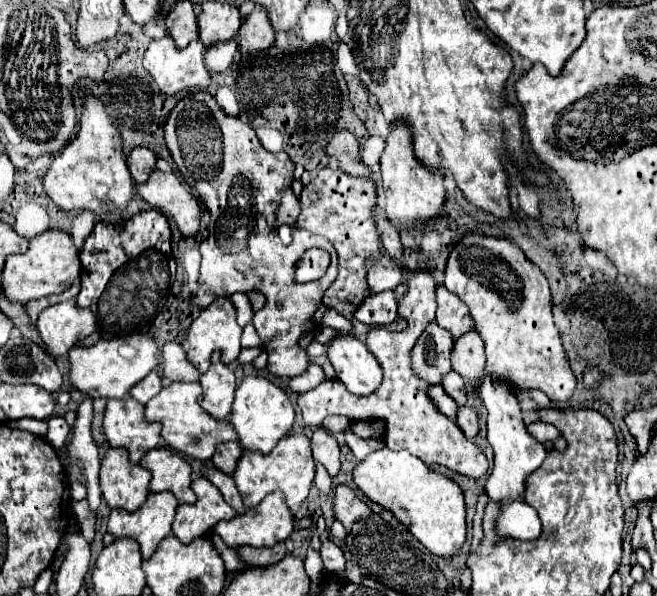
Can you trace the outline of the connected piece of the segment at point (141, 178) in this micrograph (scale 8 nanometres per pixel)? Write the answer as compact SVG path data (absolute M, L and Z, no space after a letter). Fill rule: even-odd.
M135 147L129 155L127 155L127 167L129 173L133 177L133 181L137 185L145 183L145 179L149 177L149 171L155 169L155 153L149 151L147 147Z

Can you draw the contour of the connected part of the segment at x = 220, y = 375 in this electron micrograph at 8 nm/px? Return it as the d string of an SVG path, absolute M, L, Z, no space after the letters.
M219 353L211 357L211 367L205 375L201 375L203 393L199 397L199 405L203 411L213 415L215 419L223 421L231 415L233 393L235 393L235 375L233 371L219 363Z

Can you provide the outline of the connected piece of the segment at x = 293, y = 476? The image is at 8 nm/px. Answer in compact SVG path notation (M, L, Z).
M305 435L283 437L269 455L261 455L257 451L245 451L233 473L233 479L241 493L245 509L253 509L265 495L269 495L271 491L277 491L277 489L285 495L287 507L293 507L293 505L297 507L309 495L313 477L315 477L315 461L311 457L309 437L305 437Z

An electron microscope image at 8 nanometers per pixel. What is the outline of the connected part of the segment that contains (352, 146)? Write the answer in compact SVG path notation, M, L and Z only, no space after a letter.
M339 131L339 135L333 135L331 143L325 147L327 157L335 157L339 161L341 171L353 177L369 177L375 179L373 171L359 161L359 141L351 131Z

